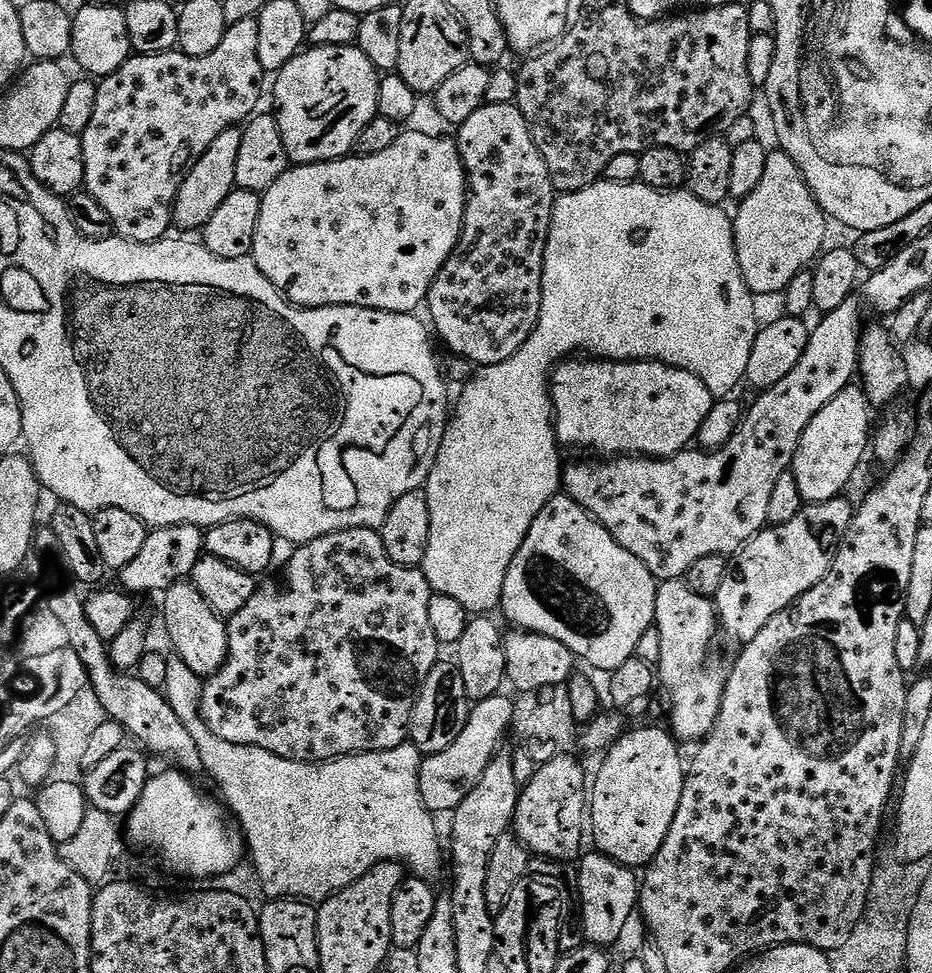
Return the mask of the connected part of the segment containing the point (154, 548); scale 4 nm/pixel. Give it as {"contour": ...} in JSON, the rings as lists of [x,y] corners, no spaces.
{"contour":[[[179,524],[169,528],[153,528],[149,531],[146,542],[142,542],[142,550],[126,567],[119,569],[118,576],[123,591],[129,594],[136,592],[156,592],[162,594],[170,586],[180,580],[191,577],[194,566],[201,556],[205,555],[204,532],[192,524]]]}

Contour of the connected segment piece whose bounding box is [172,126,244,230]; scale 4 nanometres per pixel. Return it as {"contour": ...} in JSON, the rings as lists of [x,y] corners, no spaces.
{"contour":[[[237,126],[218,134],[214,142],[210,142],[210,150],[198,158],[196,165],[186,174],[182,186],[176,192],[176,201],[172,207],[172,218],[175,227],[196,228],[202,230],[210,217],[217,212],[218,206],[226,202],[226,198],[236,188],[236,171],[238,170],[238,149],[242,147],[243,127]]]}

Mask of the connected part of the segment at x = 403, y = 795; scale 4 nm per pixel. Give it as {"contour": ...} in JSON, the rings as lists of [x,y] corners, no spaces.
{"contour":[[[172,658],[172,661],[164,668],[164,684],[162,683],[162,691],[166,702],[170,706],[170,710],[174,710],[174,714],[178,714],[178,719],[182,722],[182,726],[186,726],[190,738],[194,738],[194,743],[198,746],[198,754],[202,754],[202,762],[204,763],[204,772],[212,775],[214,783],[220,787],[219,795],[222,797],[223,803],[227,809],[236,814],[238,826],[246,837],[246,848],[250,853],[250,860],[256,863],[256,872],[260,875],[260,884],[264,887],[265,897],[268,898],[295,898],[305,902],[323,902],[329,896],[336,892],[341,892],[343,888],[348,888],[354,882],[358,882],[367,872],[374,866],[379,864],[390,864],[399,862],[409,869],[412,868],[417,877],[421,880],[436,882],[440,875],[446,872],[446,852],[440,849],[440,836],[436,833],[437,817],[422,802],[422,790],[420,789],[420,761],[422,753],[417,750],[415,744],[405,742],[400,744],[394,750],[386,750],[385,752],[357,752],[354,756],[342,756],[338,760],[325,762],[323,764],[303,764],[297,760],[287,760],[278,754],[270,754],[270,750],[262,750],[258,746],[242,746],[234,742],[226,742],[222,738],[218,738],[214,734],[214,730],[210,730],[210,726],[206,726],[206,722],[200,713],[200,699],[202,698],[202,690],[204,689],[204,680],[194,674],[194,670],[190,670],[190,666],[179,658]]]}

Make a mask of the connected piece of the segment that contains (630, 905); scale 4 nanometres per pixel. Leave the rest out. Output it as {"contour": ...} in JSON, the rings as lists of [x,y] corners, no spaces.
{"contour":[[[599,850],[581,855],[578,860],[580,873],[576,884],[580,887],[580,920],[584,923],[582,933],[585,941],[592,946],[609,946],[620,940],[620,935],[628,928],[632,912],[637,911],[640,898],[640,884],[633,869],[612,860]]]}

